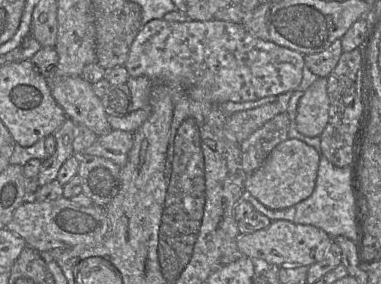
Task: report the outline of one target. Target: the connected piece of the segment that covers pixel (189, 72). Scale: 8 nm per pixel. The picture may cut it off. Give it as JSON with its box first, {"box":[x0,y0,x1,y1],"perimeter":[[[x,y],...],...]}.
{"box":[124,19,304,104],"perimeter":[[[154,19],[147,22],[135,37],[124,67],[130,77],[145,76],[152,82],[163,82],[194,100],[220,104],[228,101],[254,101],[295,91],[301,83],[304,64],[302,53],[259,39],[238,23],[221,20],[171,22]]]}

